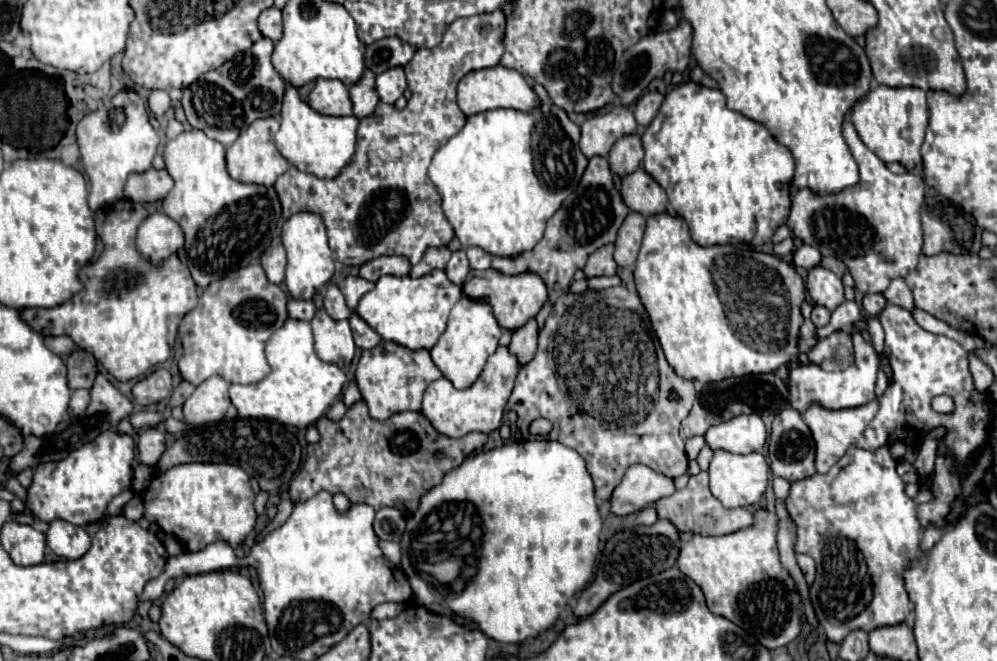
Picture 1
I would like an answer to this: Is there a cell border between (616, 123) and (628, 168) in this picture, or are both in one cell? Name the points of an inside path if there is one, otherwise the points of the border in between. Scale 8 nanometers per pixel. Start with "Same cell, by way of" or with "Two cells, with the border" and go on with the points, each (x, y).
Two cells, with the border (607, 157), (610, 153), (610, 150), (612, 149), (612, 146), (615, 145), (617, 141), (620, 141), (620, 138), (628, 137), (630, 134), (637, 134)

